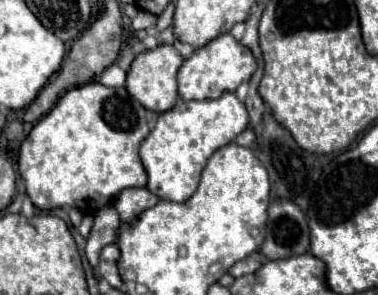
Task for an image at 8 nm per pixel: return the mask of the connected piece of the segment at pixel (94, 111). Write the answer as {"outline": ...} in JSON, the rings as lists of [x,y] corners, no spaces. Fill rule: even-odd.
{"outline":[[[86,83],[84,87],[74,87],[74,89],[70,89],[70,91],[66,91],[62,97],[60,97],[60,101],[56,103],[56,107],[48,113],[48,115],[44,115],[34,127],[32,127],[32,131],[28,133],[28,137],[24,139],[24,143],[22,143],[22,147],[20,147],[20,159],[18,159],[18,171],[20,171],[20,175],[22,175],[22,179],[24,179],[24,185],[26,185],[26,193],[28,193],[28,197],[32,199],[32,203],[40,209],[40,211],[50,211],[50,209],[54,209],[54,207],[76,207],[76,209],[80,209],[82,213],[86,213],[86,215],[94,215],[98,209],[102,209],[104,205],[110,205],[112,201],[116,201],[116,197],[120,195],[120,191],[124,191],[124,189],[128,189],[128,187],[144,187],[146,185],[146,171],[144,171],[144,167],[142,167],[142,161],[140,161],[140,157],[138,157],[138,149],[140,149],[140,143],[148,137],[148,133],[150,133],[150,127],[148,127],[148,121],[146,121],[146,109],[136,101],[136,99],[132,99],[132,95],[128,95],[128,91],[126,91],[126,87],[116,87],[116,89],[112,89],[112,87],[104,87],[104,85],[100,85],[100,83]]]}

